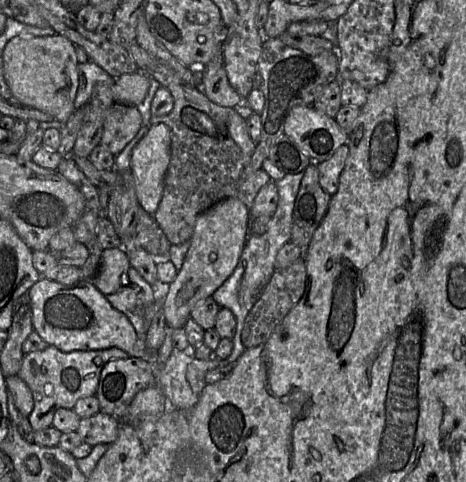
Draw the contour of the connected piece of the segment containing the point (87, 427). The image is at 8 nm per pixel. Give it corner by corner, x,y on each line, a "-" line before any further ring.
104,412
89,418
81,418
77,432
82,441
91,446
112,444
118,437
120,420

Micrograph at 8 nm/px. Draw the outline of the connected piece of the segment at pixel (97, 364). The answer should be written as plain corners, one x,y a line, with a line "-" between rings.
48,345
42,351
35,351
23,356
18,376
28,385
33,396
33,409
28,421
34,431
52,425
55,412
60,408
73,409
78,399
93,396
96,393
100,374
111,360
131,357
117,347
103,350
63,352

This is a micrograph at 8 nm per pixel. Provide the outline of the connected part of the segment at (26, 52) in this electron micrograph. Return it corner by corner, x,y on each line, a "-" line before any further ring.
61,35
33,38
15,37
2,54
4,79
16,103
40,110
65,124
73,112
79,85
76,46

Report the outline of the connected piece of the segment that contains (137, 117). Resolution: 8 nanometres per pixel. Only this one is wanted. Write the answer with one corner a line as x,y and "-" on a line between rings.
114,103
107,111
100,144
112,155
120,153
142,127
142,116
134,105

